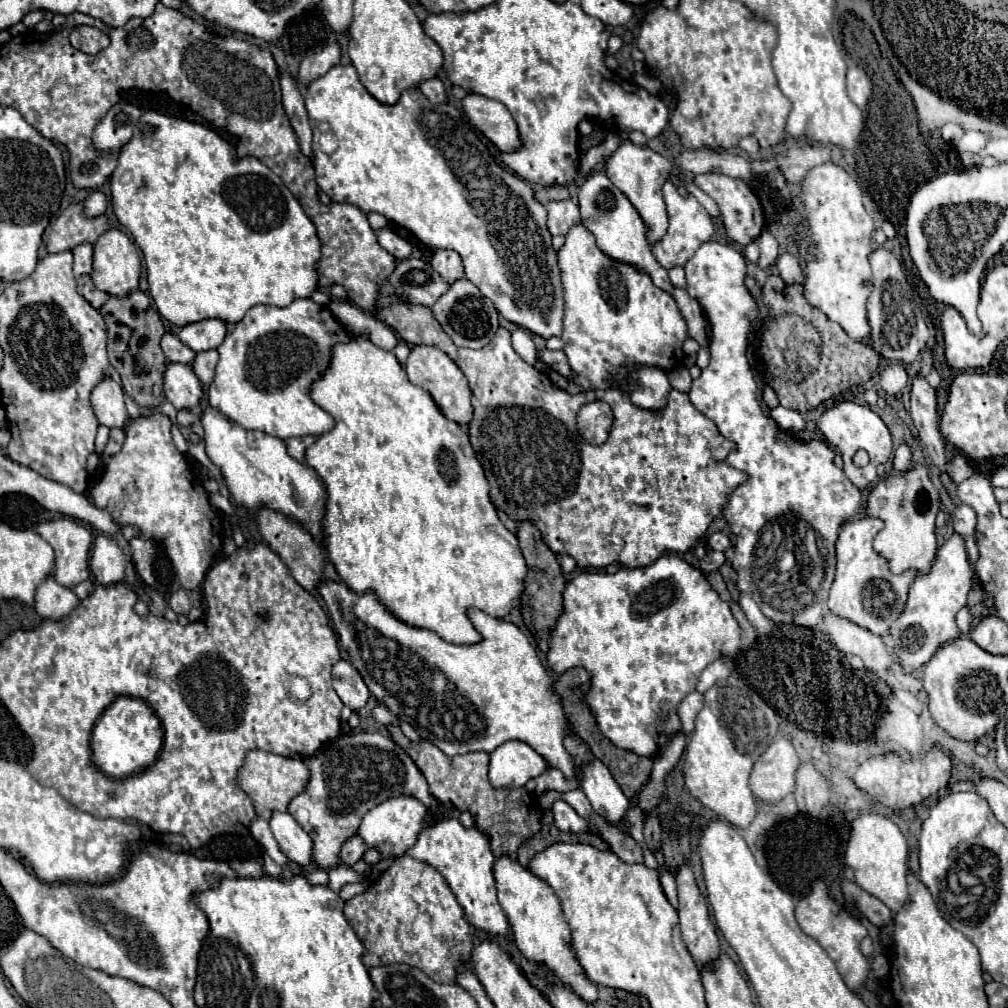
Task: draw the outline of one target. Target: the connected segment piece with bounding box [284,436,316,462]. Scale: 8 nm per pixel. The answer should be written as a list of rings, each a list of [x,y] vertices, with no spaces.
[[[298,436],[298,438],[286,438],[286,450],[290,456],[294,456],[298,462],[304,462],[304,450],[316,440],[316,436]]]

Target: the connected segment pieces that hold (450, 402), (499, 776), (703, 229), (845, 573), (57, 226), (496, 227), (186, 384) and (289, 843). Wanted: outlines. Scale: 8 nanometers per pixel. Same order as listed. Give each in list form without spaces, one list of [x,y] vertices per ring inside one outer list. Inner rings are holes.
[[[414,346],[408,360],[406,360],[406,374],[410,378],[412,384],[428,390],[434,398],[434,402],[438,404],[438,408],[444,412],[446,418],[458,422],[458,424],[468,424],[472,420],[472,390],[468,386],[468,380],[464,376],[464,372],[458,368],[458,364],[454,360],[450,360],[450,356],[446,356],[446,352],[442,352],[440,348],[434,346]]]
[[[510,740],[490,754],[490,784],[494,788],[520,788],[546,770],[546,760],[526,742]]]
[[[670,178],[666,180],[662,192],[664,192],[666,208],[668,208],[668,222],[670,222],[670,226],[668,226],[666,236],[664,236],[658,244],[654,244],[652,252],[654,252],[656,260],[660,262],[660,266],[664,266],[666,270],[670,270],[670,268],[676,266],[676,264],[682,264],[682,266],[684,266],[684,264],[688,262],[688,258],[700,248],[700,244],[704,244],[706,240],[710,240],[710,236],[712,236],[712,232],[714,232],[714,224],[712,224],[710,214],[704,210],[704,206],[700,206],[700,204],[696,202],[696,198],[692,198],[692,196],[682,198],[682,196],[678,194],[678,190],[676,190],[676,186],[670,182]]]
[[[868,516],[852,518],[846,524],[842,524],[836,540],[836,578],[828,598],[828,608],[834,614],[848,618],[874,634],[888,634],[890,624],[904,610],[908,598],[908,586],[916,576],[914,570],[894,576],[888,570],[886,560],[874,552],[872,540],[882,526],[884,526],[882,520]]]
[[[70,204],[52,224],[50,234],[48,234],[48,242],[46,242],[46,252],[54,254],[54,252],[64,252],[64,250],[72,250],[74,246],[88,242],[94,244],[96,238],[106,232],[108,228],[108,218],[106,216],[98,216],[94,220],[84,218],[82,214],[82,204]]]
[[[352,64],[348,66],[334,66],[330,68],[330,72],[326,72],[324,76],[320,76],[318,80],[312,80],[308,84],[306,90],[306,110],[308,110],[308,118],[310,118],[310,126],[314,132],[314,140],[312,140],[312,150],[314,150],[314,168],[316,168],[316,182],[320,186],[322,192],[326,192],[332,200],[336,202],[346,202],[352,206],[358,206],[364,214],[370,212],[378,212],[384,214],[388,220],[412,230],[420,242],[424,242],[426,246],[438,250],[438,248],[448,248],[448,250],[456,250],[462,256],[464,268],[466,268],[466,278],[476,284],[482,292],[482,296],[490,298],[496,306],[496,310],[510,322],[528,328],[530,332],[542,336],[542,338],[552,338],[552,336],[560,336],[562,328],[564,328],[564,300],[562,300],[562,286],[560,286],[560,272],[558,272],[558,264],[556,264],[556,250],[552,248],[552,236],[546,228],[546,210],[542,204],[538,204],[534,200],[534,192],[530,188],[528,182],[524,182],[522,178],[518,178],[512,172],[506,172],[488,152],[488,148],[478,140],[480,136],[476,134],[476,130],[470,124],[464,124],[464,118],[460,114],[458,108],[454,108],[452,104],[432,104],[418,88],[408,88],[400,94],[400,100],[392,106],[378,102],[360,82],[358,72]],[[322,132],[334,132],[338,136],[338,150],[334,150],[332,154],[326,154],[320,150],[318,138]]]
[[[168,362],[164,372],[164,394],[166,400],[172,402],[178,410],[182,408],[194,410],[200,404],[204,392],[198,376],[194,376],[188,364]]]
[[[272,812],[270,818],[270,830],[280,846],[280,850],[296,864],[308,866],[310,864],[310,852],[312,852],[312,840],[302,830],[302,826],[292,818],[290,812]]]

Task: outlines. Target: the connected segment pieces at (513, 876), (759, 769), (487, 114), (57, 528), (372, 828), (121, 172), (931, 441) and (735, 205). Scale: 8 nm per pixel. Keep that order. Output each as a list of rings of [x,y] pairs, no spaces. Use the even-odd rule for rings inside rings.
[[[498,856],[494,860],[494,880],[496,880],[496,888],[498,888],[498,902],[514,930],[516,946],[520,948],[520,952],[528,960],[544,962],[562,982],[568,982],[580,998],[584,998],[586,1002],[594,1002],[598,996],[596,984],[592,984],[584,976],[584,972],[572,952],[570,928],[564,920],[560,900],[554,894],[554,890],[544,880],[536,878],[528,868],[522,868],[518,864],[518,860],[514,860],[510,856]]]
[[[788,738],[774,740],[756,760],[750,774],[750,788],[764,802],[780,802],[794,792],[796,770],[800,766],[798,752]]]
[[[466,94],[462,108],[470,122],[500,150],[514,150],[520,144],[516,122],[504,104],[480,94]]]
[[[64,518],[60,522],[38,522],[34,524],[34,532],[38,532],[52,548],[54,548],[54,570],[52,576],[62,586],[74,586],[90,578],[90,548],[92,548],[92,532],[78,524],[72,518]]]
[[[410,796],[390,798],[386,802],[378,804],[376,808],[372,808],[362,818],[362,824],[358,828],[358,836],[362,836],[362,840],[368,848],[376,848],[380,852],[382,860],[398,858],[398,856],[404,856],[406,850],[416,844],[416,838],[424,826],[424,816],[426,816],[426,808],[420,800],[410,798]]]
[[[148,110],[140,116],[138,128],[134,128],[134,136],[130,142],[126,142],[120,150],[118,156],[118,166],[110,176],[110,188],[112,188],[112,206],[118,222],[128,228],[128,232],[134,236],[136,244],[140,246],[146,268],[148,268],[148,286],[150,286],[150,296],[158,308],[158,312],[176,326],[186,326],[192,322],[200,322],[206,318],[220,318],[224,322],[240,322],[242,316],[258,304],[268,304],[268,306],[278,306],[284,308],[296,298],[310,298],[310,294],[316,290],[318,274],[314,270],[316,260],[320,258],[320,240],[316,234],[316,228],[312,220],[306,216],[302,210],[300,202],[294,198],[294,194],[286,188],[286,184],[258,158],[236,156],[236,148],[230,146],[224,138],[220,138],[214,130],[204,128],[202,124],[192,124],[188,120],[180,118],[170,118],[164,114],[158,114],[154,110]]]
[[[924,376],[912,380],[910,396],[910,418],[918,430],[918,438],[932,462],[942,470],[950,472],[950,462],[944,456],[944,438],[938,430],[938,410],[936,410],[936,390],[926,384]]]
[[[710,172],[710,174],[698,174],[698,176],[694,176],[694,184],[700,190],[704,190],[718,204],[720,218],[722,218],[722,224],[726,228],[726,234],[734,242],[746,246],[748,242],[752,242],[754,238],[760,236],[762,226],[764,226],[764,212],[762,212],[762,206],[760,206],[758,198],[754,196],[754,192],[742,180]]]

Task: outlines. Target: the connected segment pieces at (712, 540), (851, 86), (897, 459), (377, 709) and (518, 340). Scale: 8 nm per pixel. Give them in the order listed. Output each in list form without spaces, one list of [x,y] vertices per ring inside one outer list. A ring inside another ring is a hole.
[[[714,532],[714,534],[710,534],[708,536],[708,546],[712,548],[712,550],[726,550],[726,548],[730,548],[730,544],[732,544],[732,540],[730,540],[730,536],[728,534],[724,534],[724,532]]]
[[[850,68],[848,70],[848,96],[852,98],[852,102],[864,108],[870,94],[872,94],[872,82],[866,76],[866,72],[862,68]]]
[[[901,444],[894,454],[894,470],[908,472],[912,468],[912,452],[906,444]]]
[[[374,706],[372,708],[372,718],[378,722],[378,724],[394,724],[396,718],[390,710],[386,710],[384,706]]]
[[[518,328],[512,332],[512,348],[518,352],[518,356],[522,360],[526,360],[528,364],[534,364],[538,358],[536,358],[536,346],[532,342],[532,338],[528,336],[526,330]]]

